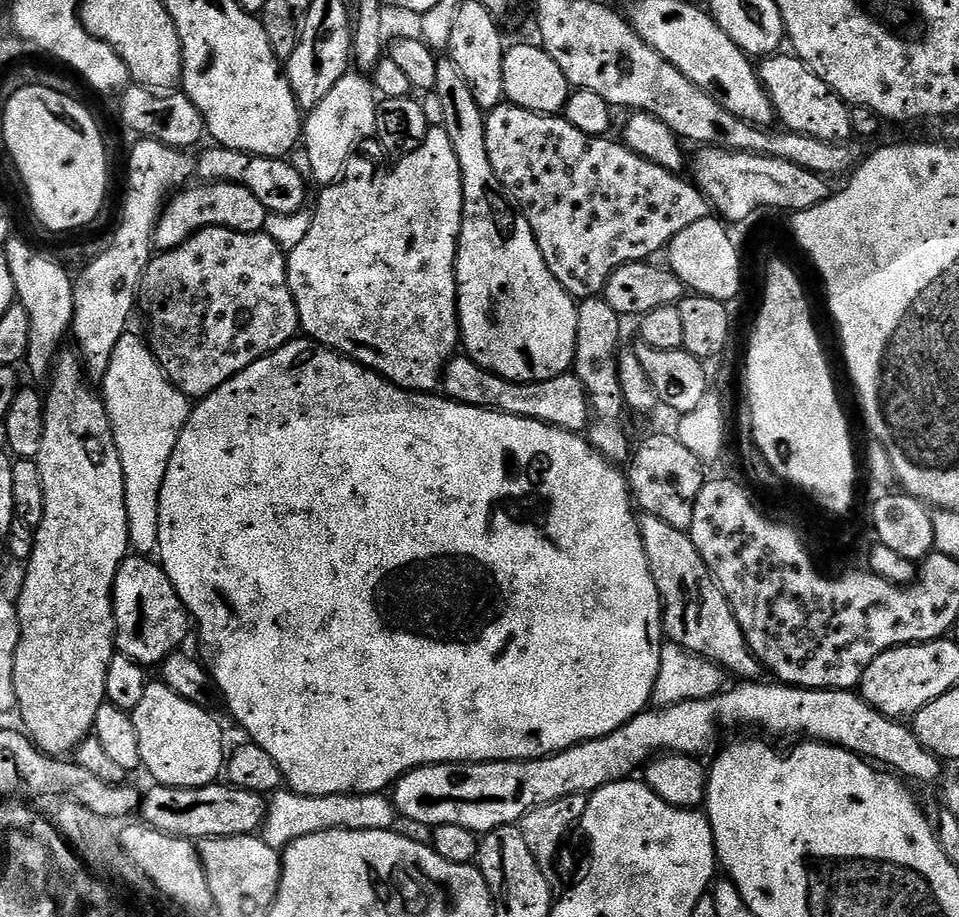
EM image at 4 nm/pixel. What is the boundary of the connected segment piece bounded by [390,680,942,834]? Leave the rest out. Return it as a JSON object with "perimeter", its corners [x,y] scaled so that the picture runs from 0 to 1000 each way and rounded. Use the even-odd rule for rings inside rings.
{"perimeter":[[[777,742],[767,744],[764,750],[756,749],[735,763],[707,766],[693,772],[677,771],[644,796],[628,805],[612,807],[576,824],[566,824],[563,829],[513,829],[510,833],[441,833],[439,838],[430,838],[422,842],[413,852],[408,860],[407,871],[413,878],[416,889],[432,892],[435,896],[444,896],[452,901],[486,901],[486,905],[497,909],[513,907],[517,903],[537,900],[545,894],[548,887],[563,880],[564,877],[572,877],[591,868],[613,868],[623,864],[625,859],[631,859],[633,855],[643,855],[647,851],[662,847],[685,822],[731,822],[730,820],[741,814],[747,797],[754,790],[767,787],[781,790],[784,794],[794,794],[795,797],[802,798],[797,799],[802,804],[834,803],[830,805],[871,811],[872,815],[880,816],[902,830],[912,831],[937,844],[944,852],[956,851],[959,855],[972,855],[979,848],[982,836],[980,826],[966,818],[961,809],[957,809],[955,799],[946,788],[930,785],[924,779],[911,774],[907,766],[897,760],[896,754],[882,750],[827,750],[824,746],[812,744],[797,745],[792,742]]]}

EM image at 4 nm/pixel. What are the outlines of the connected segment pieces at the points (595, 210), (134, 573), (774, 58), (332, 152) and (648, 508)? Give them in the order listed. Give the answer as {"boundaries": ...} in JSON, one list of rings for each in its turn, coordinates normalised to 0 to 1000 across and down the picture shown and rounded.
{"boundaries":[[[[527,111],[508,123],[505,136],[507,168],[511,168],[511,181],[515,181],[527,215],[548,238],[574,299],[602,328],[625,324],[644,290],[672,286],[683,275],[691,276],[715,246],[743,234],[742,224],[721,195],[712,196],[712,191],[680,179],[650,156],[641,157],[638,150],[607,146],[587,125],[557,124]]],[[[135,604],[125,614],[123,626],[117,640],[117,668],[121,675],[121,707],[140,722],[151,726],[166,726],[178,711],[185,710],[196,694],[198,673],[196,664],[186,652],[177,630],[162,610],[150,604]]],[[[806,59],[794,64],[790,70],[790,82],[805,112],[805,121],[808,130],[810,132],[814,131],[814,133],[818,134],[814,136],[823,144],[831,144],[837,148],[853,150],[862,157],[887,154],[891,148],[888,142],[888,118],[885,117],[872,99],[865,94],[861,94],[861,89],[857,89],[857,85],[853,85],[853,81],[849,81],[849,76],[845,76],[840,73],[840,71],[834,67],[833,61],[829,59],[818,60],[819,59]]],[[[365,76],[352,85],[344,103],[340,103],[340,107],[316,128],[315,161],[317,157],[317,170],[321,173],[319,188],[326,197],[330,195],[334,203],[341,203],[358,192],[359,182],[368,173],[367,165],[379,153],[387,154],[392,147],[393,112],[394,105],[387,86],[374,76]]],[[[688,471],[662,485],[655,508],[653,522],[666,557],[682,565],[690,565],[690,569],[699,569],[703,578],[717,580],[724,569],[724,547],[736,532],[735,507],[732,503],[719,495],[719,491],[711,486],[705,474],[697,472],[696,475]]]]}

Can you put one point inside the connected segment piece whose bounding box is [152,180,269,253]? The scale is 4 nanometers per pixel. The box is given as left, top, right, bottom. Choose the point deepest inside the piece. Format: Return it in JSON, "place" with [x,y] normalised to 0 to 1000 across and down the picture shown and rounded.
{"place":[230,222]}

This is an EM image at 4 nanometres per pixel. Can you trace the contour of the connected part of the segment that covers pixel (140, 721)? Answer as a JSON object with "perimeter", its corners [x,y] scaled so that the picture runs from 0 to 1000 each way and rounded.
{"perimeter":[[[169,744],[155,745],[152,757],[148,757],[148,766],[144,766],[144,770],[136,780],[140,787],[140,796],[144,796],[144,818],[149,841],[154,841],[163,855],[201,859],[224,855],[230,850],[236,838],[234,798],[221,779],[218,773],[202,766],[194,766],[194,761],[186,761],[186,757],[181,757],[181,752],[177,752]]]}

